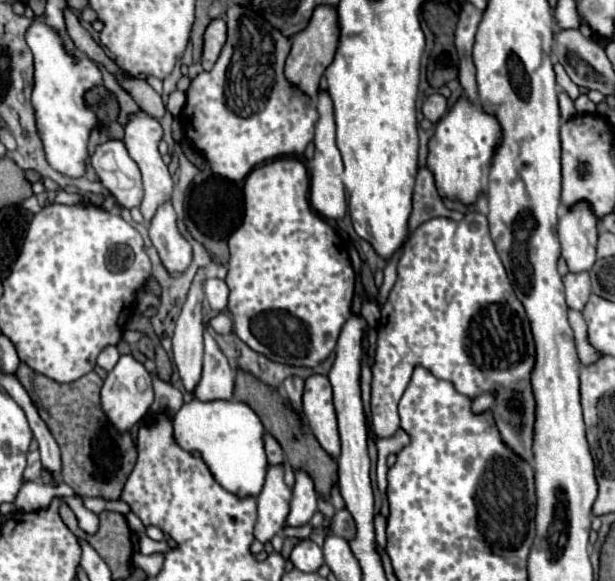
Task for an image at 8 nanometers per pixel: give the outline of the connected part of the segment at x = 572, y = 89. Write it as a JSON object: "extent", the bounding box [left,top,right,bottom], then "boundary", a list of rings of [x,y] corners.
{"extent":[555,62,581,96],"boundary":[[[555,62],[555,74],[557,74],[557,84],[559,84],[559,88],[563,88],[569,96],[581,96],[579,86],[567,76],[565,68],[563,68],[559,62]]]}

